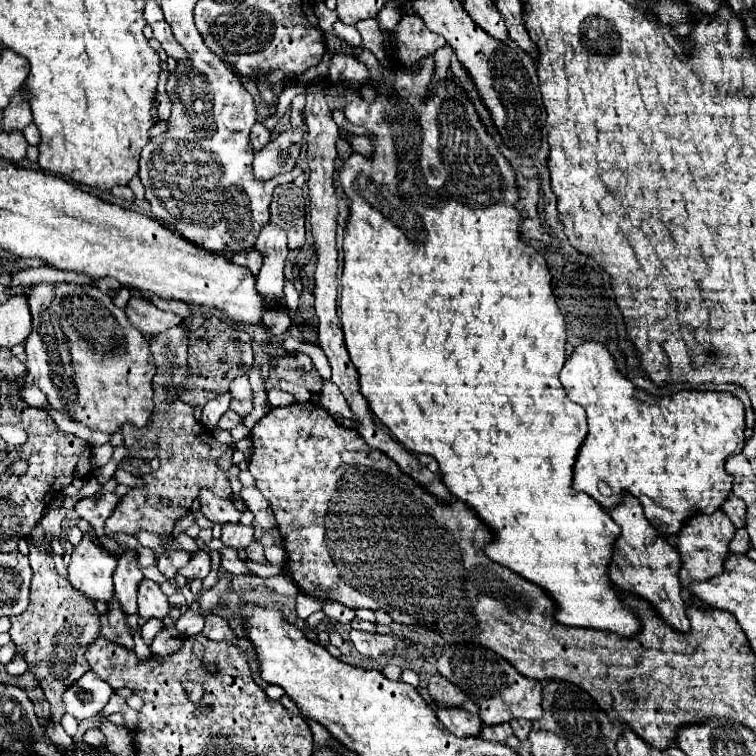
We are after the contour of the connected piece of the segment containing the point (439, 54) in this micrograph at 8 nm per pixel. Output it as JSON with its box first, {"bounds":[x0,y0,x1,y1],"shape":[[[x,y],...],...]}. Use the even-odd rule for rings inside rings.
{"bounds":[432,43,453,85],"shape":[[[448,43],[443,48],[438,49],[434,54],[435,74],[433,76],[432,85],[444,80],[448,76],[447,71],[450,66],[452,54],[453,49]]]}

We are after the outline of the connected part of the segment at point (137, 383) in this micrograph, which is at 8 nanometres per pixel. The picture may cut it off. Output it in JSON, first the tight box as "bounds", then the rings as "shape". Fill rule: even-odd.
{"bounds":[24,283,156,433],"shape":[[[38,283],[24,293],[30,301],[32,335],[26,337],[26,367],[38,389],[44,391],[48,403],[102,433],[116,433],[124,423],[144,427],[152,415],[152,377],[156,373],[152,353],[144,335],[126,319],[124,309],[116,307],[112,297],[98,287],[72,283]]]}

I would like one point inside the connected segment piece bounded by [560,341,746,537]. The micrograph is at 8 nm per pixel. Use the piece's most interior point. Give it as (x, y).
(671, 456)

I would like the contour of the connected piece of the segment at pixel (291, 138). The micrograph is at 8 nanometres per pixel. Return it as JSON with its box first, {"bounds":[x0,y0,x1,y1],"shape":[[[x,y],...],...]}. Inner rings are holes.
{"bounds":[252,129,304,181],"shape":[[[302,129],[282,131],[274,141],[270,141],[262,151],[256,153],[252,171],[258,181],[270,181],[278,173],[288,173],[294,169],[304,141]]]}

